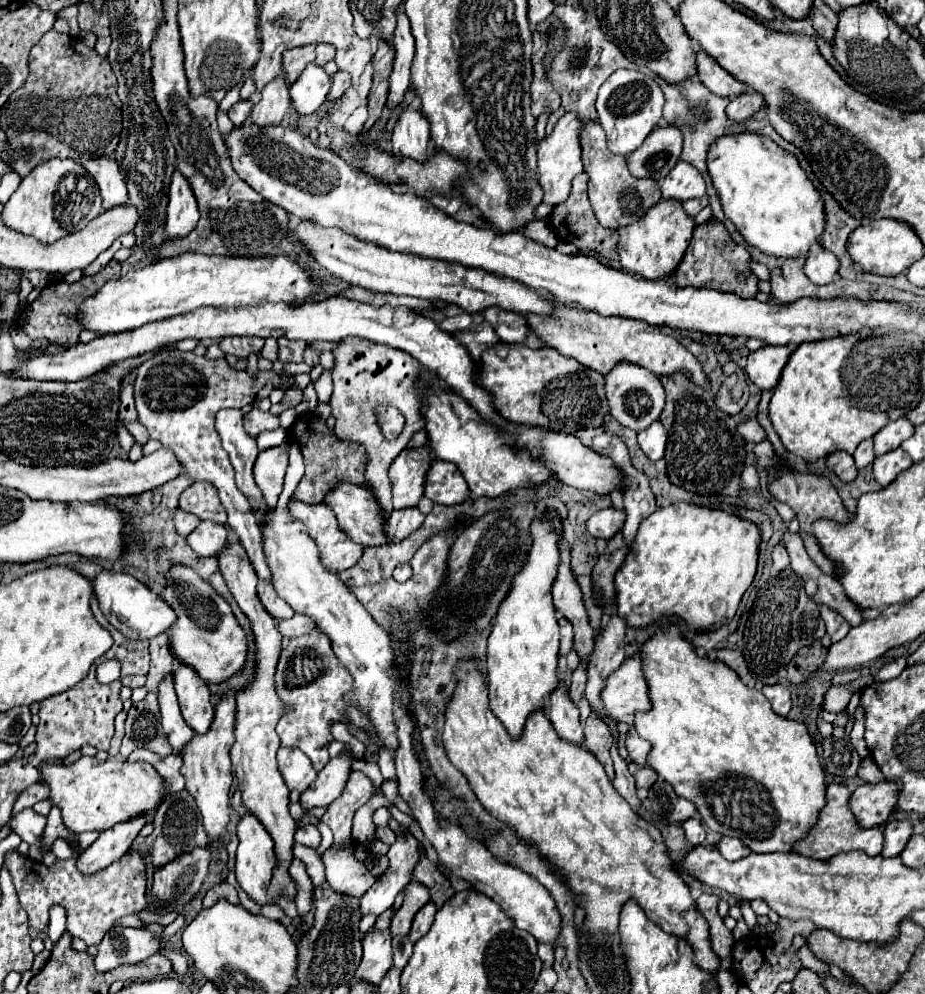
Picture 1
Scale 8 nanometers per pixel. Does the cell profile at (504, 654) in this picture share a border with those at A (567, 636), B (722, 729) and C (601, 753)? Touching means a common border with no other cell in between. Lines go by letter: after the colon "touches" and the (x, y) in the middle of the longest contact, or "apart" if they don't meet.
A: touches (558, 635)
B: apart
C: touches (582, 733)

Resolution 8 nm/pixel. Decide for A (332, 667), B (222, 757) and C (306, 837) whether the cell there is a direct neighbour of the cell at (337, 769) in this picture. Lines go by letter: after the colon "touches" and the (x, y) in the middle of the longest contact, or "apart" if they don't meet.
A: touches (324, 766)
B: apart
C: apart

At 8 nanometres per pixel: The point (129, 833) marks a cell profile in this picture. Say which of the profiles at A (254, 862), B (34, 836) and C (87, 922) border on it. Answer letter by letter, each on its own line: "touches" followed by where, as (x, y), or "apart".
A: apart
B: apart
C: touches (98, 870)

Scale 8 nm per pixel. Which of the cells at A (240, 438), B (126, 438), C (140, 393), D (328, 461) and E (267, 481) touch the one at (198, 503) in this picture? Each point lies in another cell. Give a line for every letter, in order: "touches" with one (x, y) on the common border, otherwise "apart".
A: apart
B: apart
C: touches (218, 495)
D: apart
E: apart

